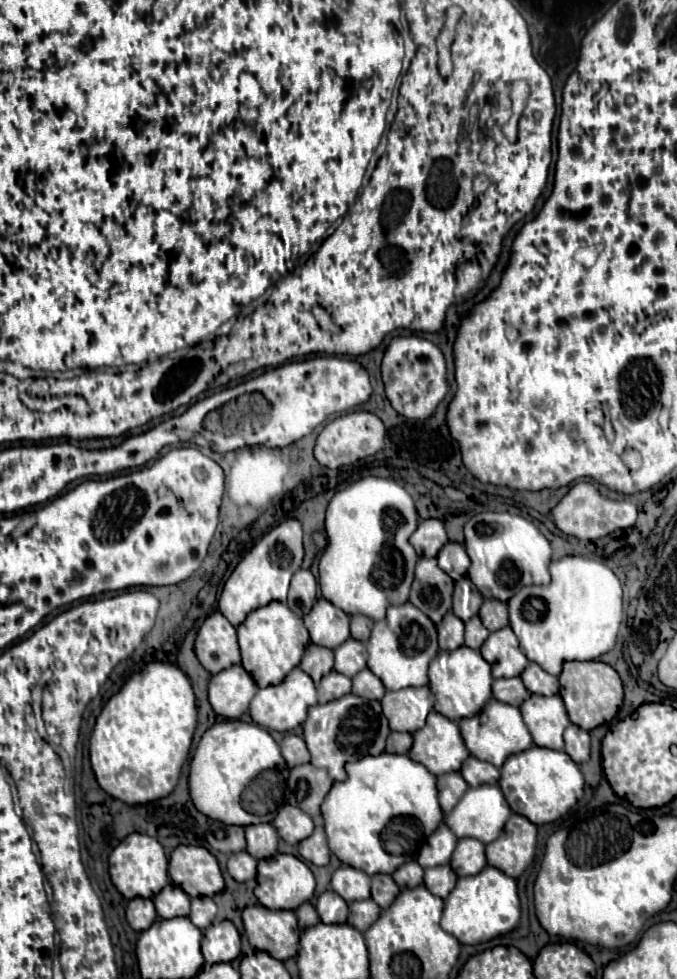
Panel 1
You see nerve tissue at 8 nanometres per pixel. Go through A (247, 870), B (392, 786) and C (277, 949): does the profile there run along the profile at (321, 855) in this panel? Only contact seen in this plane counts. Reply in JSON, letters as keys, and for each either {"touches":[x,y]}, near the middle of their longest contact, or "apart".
{"A":"apart","B":{"touches":[326,839]},"C":"apart"}

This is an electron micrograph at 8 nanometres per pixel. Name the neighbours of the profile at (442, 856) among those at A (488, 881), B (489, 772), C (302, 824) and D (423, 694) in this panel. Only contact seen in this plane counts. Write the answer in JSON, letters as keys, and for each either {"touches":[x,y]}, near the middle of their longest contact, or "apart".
{"A":"apart","B":"apart","C":"apart","D":"apart"}

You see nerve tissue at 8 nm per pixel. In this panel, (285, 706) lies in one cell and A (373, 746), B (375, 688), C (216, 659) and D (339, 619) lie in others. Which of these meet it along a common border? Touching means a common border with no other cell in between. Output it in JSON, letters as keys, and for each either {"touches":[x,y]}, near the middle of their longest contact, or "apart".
{"A":{"touches":[307,714]},"B":"apart","C":"apart","D":"apart"}

